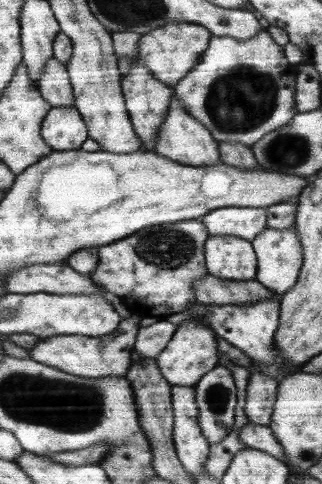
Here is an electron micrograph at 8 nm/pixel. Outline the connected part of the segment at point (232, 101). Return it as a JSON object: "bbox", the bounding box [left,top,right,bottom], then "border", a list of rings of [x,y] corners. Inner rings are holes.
{"bbox":[173,30,299,146],"border":[[[261,30],[248,40],[211,37],[210,46],[199,64],[173,88],[184,108],[201,121],[217,141],[236,140],[252,146],[295,118],[298,71],[299,66],[288,64],[284,58],[282,45],[278,46],[267,30]]]}

